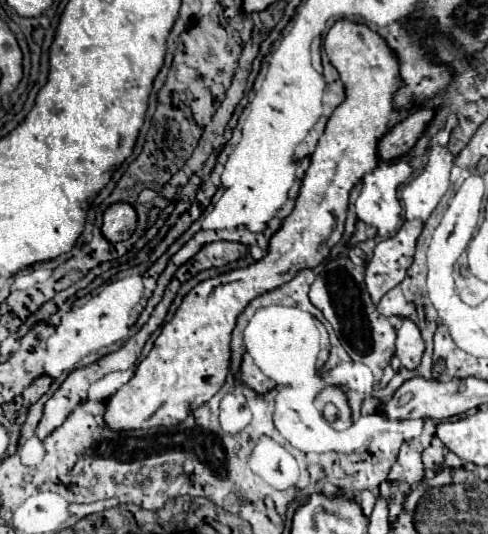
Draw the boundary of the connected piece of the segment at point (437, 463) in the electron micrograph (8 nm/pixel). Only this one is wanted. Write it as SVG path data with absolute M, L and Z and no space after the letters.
M435 436L431 441L431 445L423 451L423 465L425 465L425 469L431 469L431 471L437 473L437 471L441 471L445 467L445 463L443 463L443 449L445 455L447 452L446 447Z

